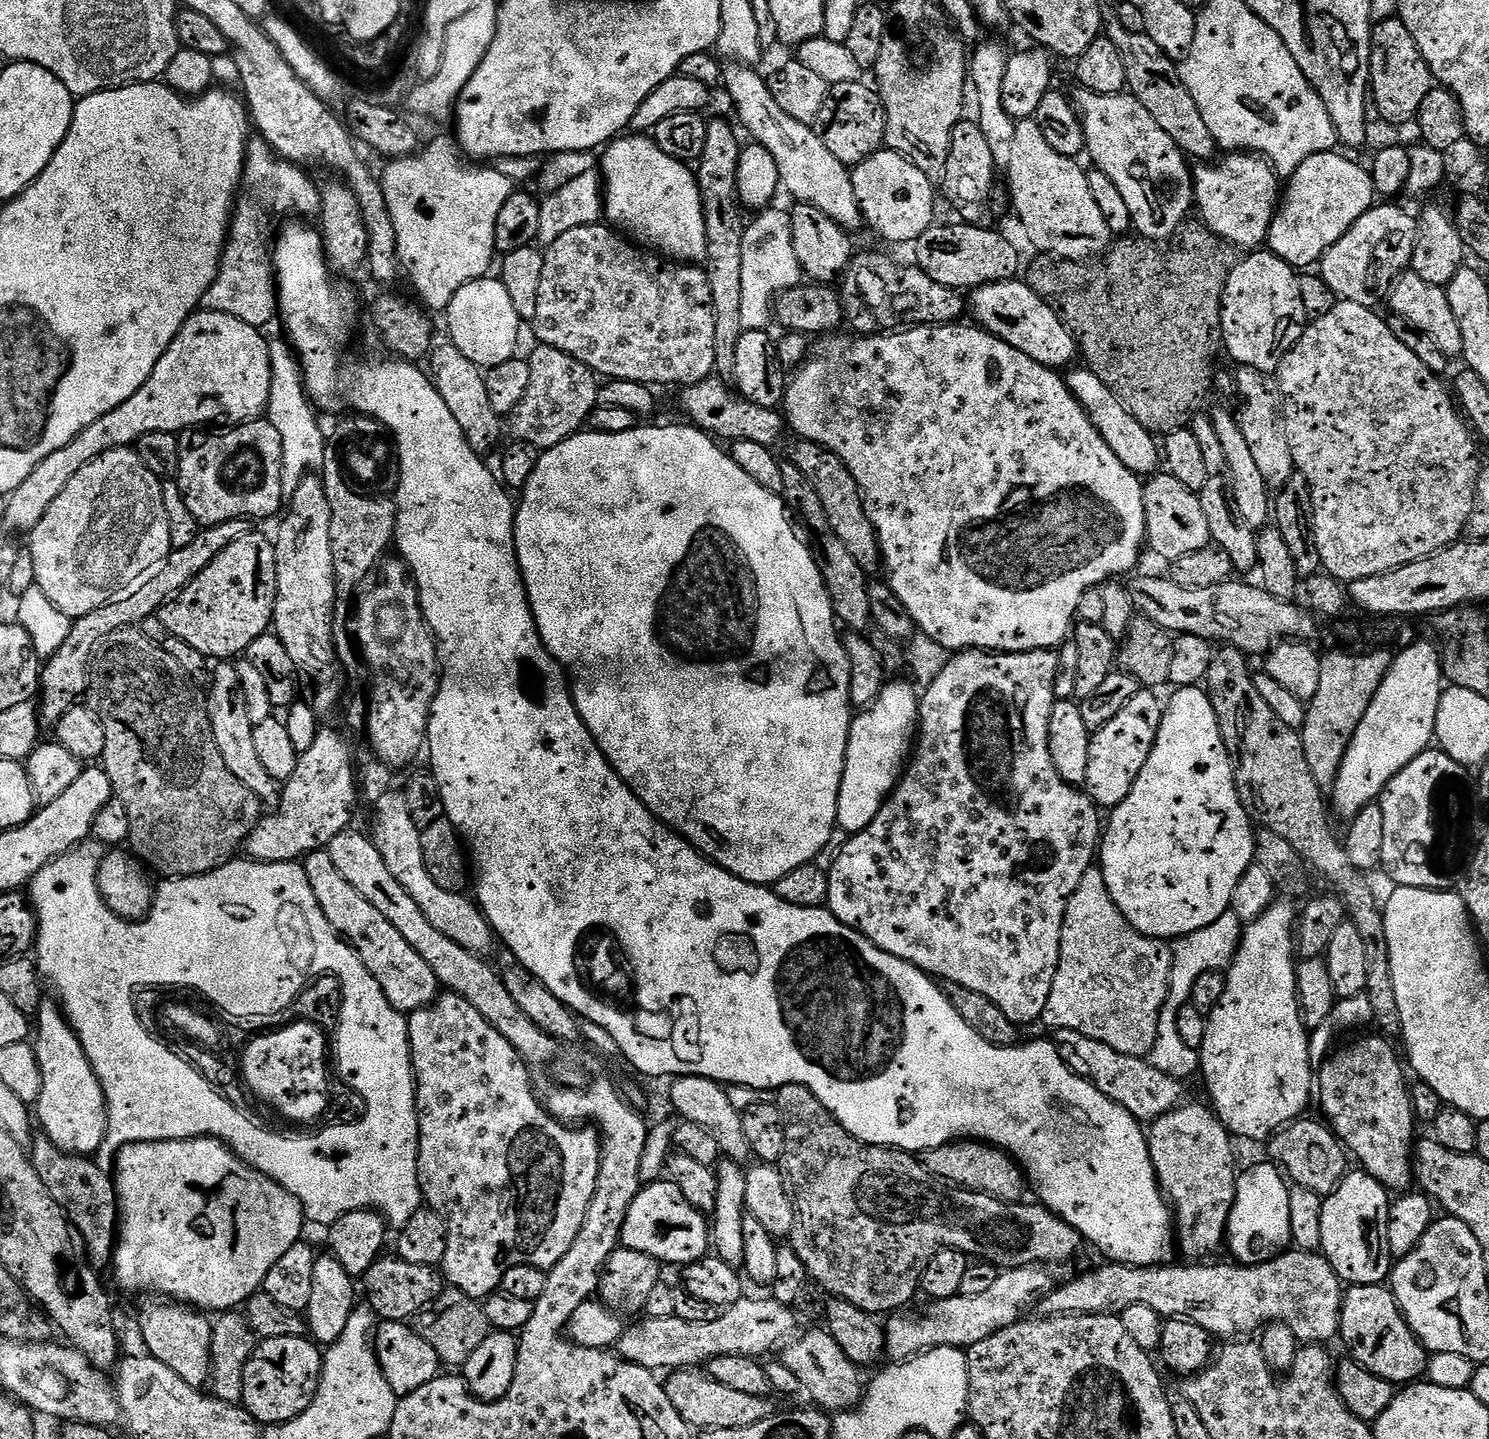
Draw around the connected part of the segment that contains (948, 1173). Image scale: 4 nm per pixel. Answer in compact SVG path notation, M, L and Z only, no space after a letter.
M958 1140L937 1148L929 1148L923 1153L922 1163L940 1180L954 1184L958 1188L968 1188L972 1192L990 1194L994 1198L1005 1200L1007 1204L1023 1204L1030 1196L1030 1181L1015 1159L1003 1148L979 1140Z

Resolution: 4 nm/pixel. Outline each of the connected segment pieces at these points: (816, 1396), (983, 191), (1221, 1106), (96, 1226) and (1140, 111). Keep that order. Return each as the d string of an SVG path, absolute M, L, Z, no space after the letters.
M826 1330L808 1332L805 1336L797 1335L791 1342L783 1345L782 1363L790 1366L792 1373L797 1376L801 1389L812 1395L813 1405L819 1406L825 1413L847 1413L859 1405L866 1387L865 1381L860 1381L861 1369L834 1342L834 1338Z
M965 118L954 126L950 140L950 158L946 158L946 174L942 181L942 196L949 200L960 211L959 219L964 222L980 222L988 212L987 200L992 196L992 187L996 184L998 169L995 156L982 134L977 121Z
M1283 898L1277 899L1269 908L1261 914L1257 920L1251 921L1243 929L1240 945L1236 951L1236 957L1232 959L1230 967L1227 969L1226 975L1226 994L1222 994L1222 998L1207 1013L1207 1024L1205 1026L1205 1040L1199 1048L1200 1054L1200 1072L1204 1080L1208 1083L1208 1092L1212 1095L1210 1099L1211 1107L1214 1109L1221 1122L1225 1124L1228 1131L1233 1137L1244 1140L1264 1140L1271 1141L1272 1137L1282 1128L1287 1128L1289 1124L1301 1119L1305 1115L1304 1112L1308 1108L1308 1103L1314 1100L1314 1065L1310 1058L1310 1029L1304 1023L1304 1015L1300 1013L1299 990L1296 985L1296 969L1298 967L1298 949L1296 946L1296 926L1298 923L1298 908L1295 908L1288 900Z
M44 1134L31 1141L31 1148L30 1159L38 1178L42 1178L46 1190L50 1190L50 1198L62 1206L76 1235L86 1245L87 1263L97 1270L107 1269L118 1239L118 1201L109 1173L103 1172L95 1159L66 1152Z
M1077 87L1075 91L1076 93L1071 93L1070 99L1076 105L1084 125L1086 156L1093 160L1092 164L1096 170L1108 175L1111 182L1118 186L1118 191L1130 212L1132 228L1136 232L1140 231L1137 233L1143 239L1153 242L1165 242L1164 240L1168 239L1171 241L1185 227L1189 219L1188 211L1193 211L1194 208L1196 185L1193 169L1188 169L1189 157L1175 144L1174 139L1154 122L1153 115L1138 98L1124 92L1107 96L1082 87Z

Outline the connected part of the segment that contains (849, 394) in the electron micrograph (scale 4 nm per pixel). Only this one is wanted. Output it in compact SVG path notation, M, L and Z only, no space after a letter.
M964 323L934 324L926 328L906 328L887 334L847 334L848 336L825 334L819 337L811 345L806 359L795 369L795 372L797 371L796 376L794 372L794 375L789 379L788 389L784 391L782 415L787 427L791 431L793 428L799 439L809 440L815 444L821 444L823 448L829 448L838 458L842 458L842 462L850 470L850 474L854 474L854 478L860 487L860 493L864 496L864 502L868 506L872 525L876 527L876 533L880 535L882 568L883 571L888 571L886 583L892 587L894 594L898 594L898 598L902 598L906 610L910 610L910 618L914 618L917 629L923 635L929 636L931 640L938 642L945 650L951 650L953 653L965 650L983 650L997 654L1056 650L1069 639L1070 633L1073 631L1074 621L1077 619L1078 601L1081 600L1082 594L1086 594L1088 588L1103 585L1113 578L1123 577L1120 576L1123 572L1130 571L1139 562L1140 551L1145 551L1147 520L1146 506L1143 502L1144 484L1141 477L1136 476L1130 470L1126 470L1126 466L1122 466L1122 462L1118 462L1114 450L1110 450L1110 446L1106 446L1102 434L1098 434L1094 422L1090 422L1086 410L1082 410L1082 406L1076 401L1072 391L1068 389L1065 377L1057 369L1042 366L1038 362L1034 362L1034 358L1030 358L1030 354L1022 354L1022 350L1014 350L1014 346L1002 342L1002 338L985 332L979 326Z

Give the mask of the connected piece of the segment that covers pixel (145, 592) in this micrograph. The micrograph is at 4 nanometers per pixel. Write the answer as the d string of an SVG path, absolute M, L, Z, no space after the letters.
M251 519L227 520L221 524L201 527L194 542L182 549L173 548L161 567L155 569L139 586L131 589L128 595L132 596L125 595L113 600L111 604L98 606L98 610L90 610L90 614L75 617L70 636L66 638L66 642L62 642L58 654L47 657L40 669L38 692L41 697L44 695L44 705L41 703L38 708L41 721L45 725L55 726L62 714L66 714L66 710L70 710L87 693L92 653L104 637L114 634L114 630L138 626L146 618L157 615L176 593L194 578L198 578L198 574L202 574L202 570L206 570L206 566L210 566L210 562L214 562L214 558L218 558L218 554L222 554L226 546L230 546L230 542L238 542L238 538L253 531L253 528Z

